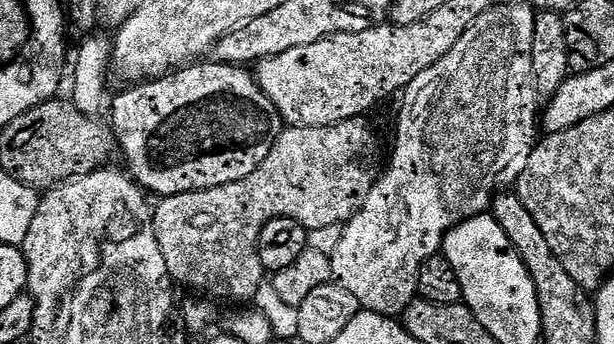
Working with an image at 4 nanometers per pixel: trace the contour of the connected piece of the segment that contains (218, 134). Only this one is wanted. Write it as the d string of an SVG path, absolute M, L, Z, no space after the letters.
M191 63L178 71L172 71L164 76L148 80L146 83L136 84L134 87L127 87L131 89L125 90L119 98L116 99L115 97L110 102L109 119L111 117L111 122L109 122L109 125L113 130L118 152L120 149L123 152L124 159L127 160L126 172L131 180L148 194L159 193L158 196L164 198L191 193L194 189L212 189L213 187L221 187L225 183L237 183L237 179L245 179L245 175L249 175L252 171L257 171L257 167L261 167L265 155L269 155L269 151L273 151L273 143L284 131L283 116L279 114L274 103L261 91L258 80L252 74L251 77L247 74L250 72L246 68L218 63L212 63L212 65L199 64L203 63Z

